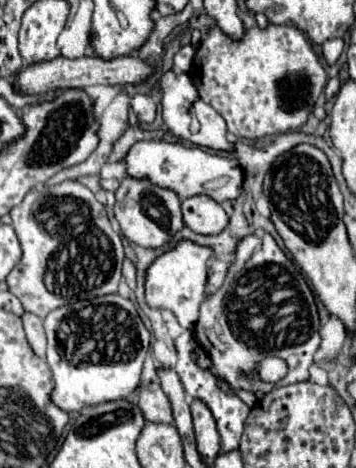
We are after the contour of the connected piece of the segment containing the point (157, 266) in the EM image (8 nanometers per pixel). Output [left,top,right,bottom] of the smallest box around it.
[145,242,211,328]

